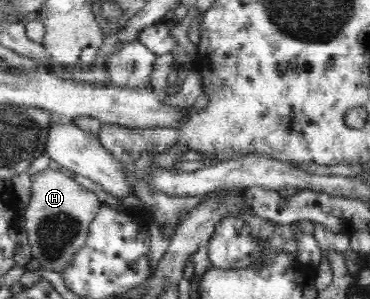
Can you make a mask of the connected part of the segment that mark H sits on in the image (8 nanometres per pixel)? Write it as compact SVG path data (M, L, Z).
M47 167L31 181L31 198L23 217L31 255L41 264L40 268L63 274L73 264L75 254L86 245L91 222L103 203L94 192L77 184L72 175L62 169Z

